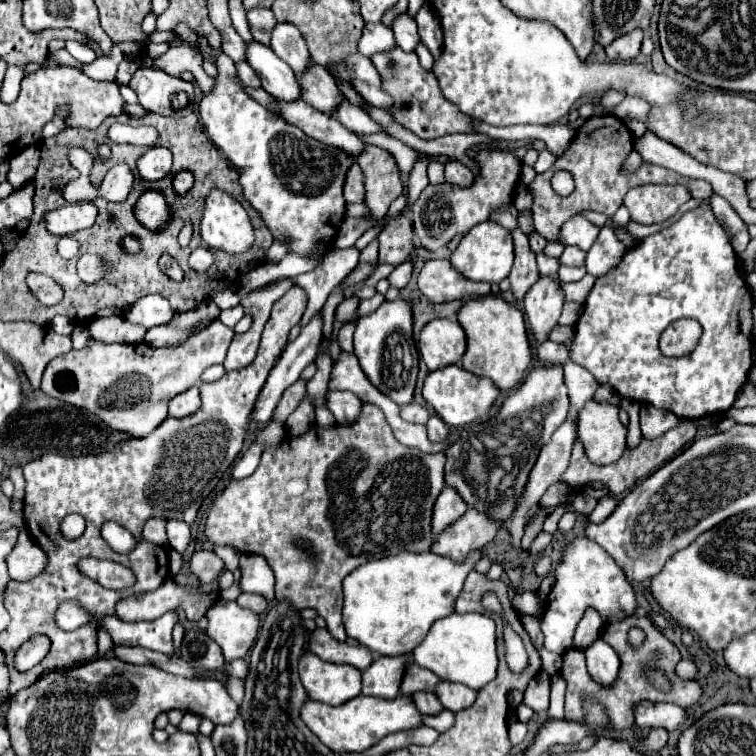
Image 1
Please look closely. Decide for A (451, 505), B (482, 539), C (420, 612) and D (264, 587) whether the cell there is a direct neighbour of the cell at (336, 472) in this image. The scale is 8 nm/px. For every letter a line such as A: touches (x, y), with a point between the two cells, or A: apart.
A: touches (433, 511)
B: touches (432, 544)
C: touches (358, 568)
D: touches (268, 565)

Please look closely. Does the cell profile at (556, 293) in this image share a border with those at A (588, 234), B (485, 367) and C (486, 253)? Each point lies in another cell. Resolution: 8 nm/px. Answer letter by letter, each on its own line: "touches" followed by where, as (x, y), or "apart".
A: apart
B: touches (525, 318)
C: apart

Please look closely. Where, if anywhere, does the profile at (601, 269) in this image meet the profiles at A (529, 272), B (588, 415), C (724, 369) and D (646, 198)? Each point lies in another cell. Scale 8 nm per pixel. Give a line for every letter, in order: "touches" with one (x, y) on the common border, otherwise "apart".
A: apart
B: apart
C: touches (613, 267)
D: apart

